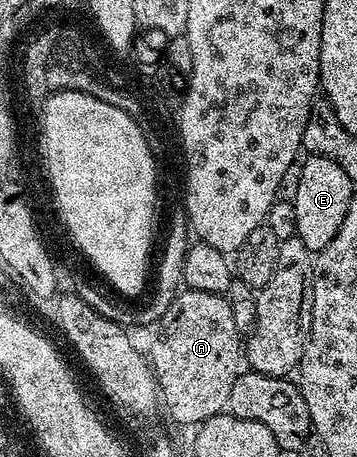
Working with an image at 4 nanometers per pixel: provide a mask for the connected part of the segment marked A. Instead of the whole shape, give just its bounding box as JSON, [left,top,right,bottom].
[150,287,242,426]

